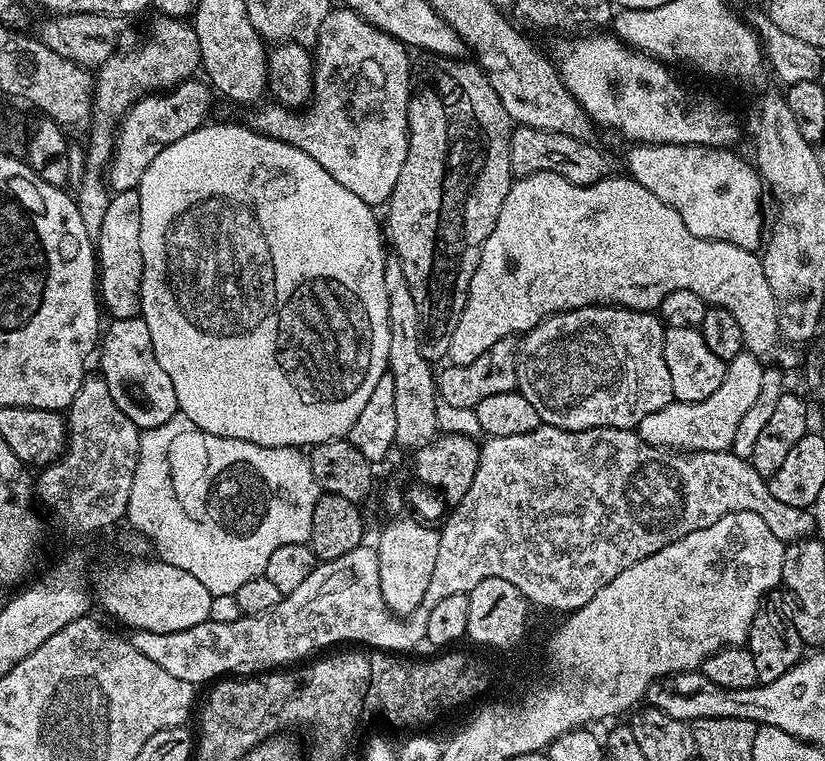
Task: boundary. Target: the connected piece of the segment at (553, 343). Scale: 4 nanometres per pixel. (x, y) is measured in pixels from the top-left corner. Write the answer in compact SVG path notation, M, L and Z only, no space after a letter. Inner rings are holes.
M591 304L546 316L518 344L516 388L538 410L541 425L581 432L591 428L639 429L646 414L673 403L664 353L665 323L655 311L635 312L614 304Z

